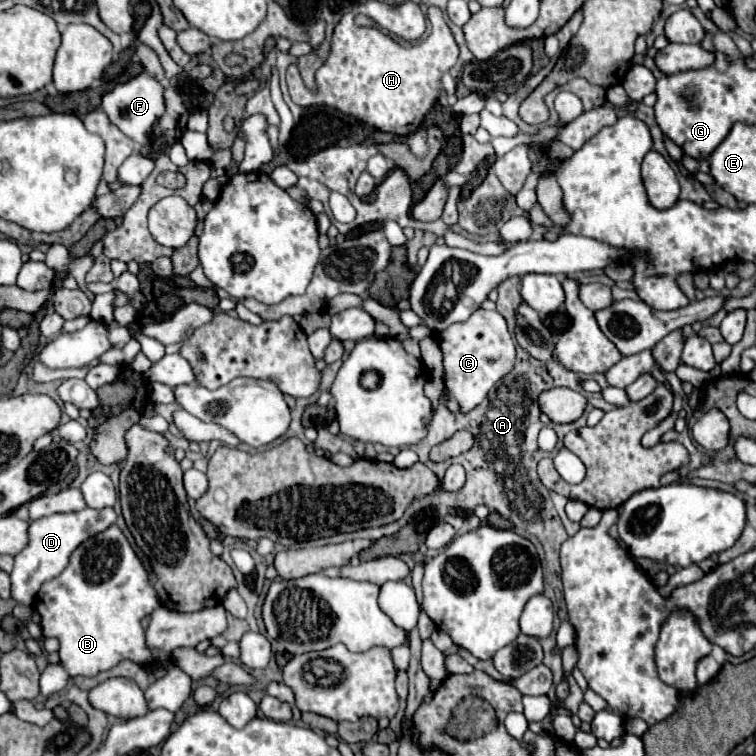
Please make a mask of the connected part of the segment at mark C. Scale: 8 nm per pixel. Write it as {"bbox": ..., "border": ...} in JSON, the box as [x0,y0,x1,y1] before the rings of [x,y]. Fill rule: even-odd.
{"bbox":[435,309,515,413],"border":[[[477,309],[467,321],[453,323],[435,333],[439,349],[443,353],[445,389],[451,399],[459,403],[461,413],[475,409],[487,395],[487,391],[503,379],[505,371],[511,371],[515,361],[515,345],[507,329],[507,321],[497,311]]]}

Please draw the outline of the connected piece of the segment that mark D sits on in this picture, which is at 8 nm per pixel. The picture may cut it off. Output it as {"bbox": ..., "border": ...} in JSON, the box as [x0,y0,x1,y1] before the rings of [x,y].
{"bbox":[11,507,117,605],"border":[[[85,507],[81,511],[55,513],[55,515],[31,521],[31,525],[29,525],[29,545],[19,555],[15,555],[15,567],[11,571],[11,597],[17,603],[31,605],[37,591],[39,591],[39,587],[45,581],[59,575],[67,567],[71,553],[83,541],[97,535],[101,531],[101,527],[113,525],[115,519],[117,519],[117,515],[115,515],[115,511],[111,507],[107,507],[107,509]]]}

